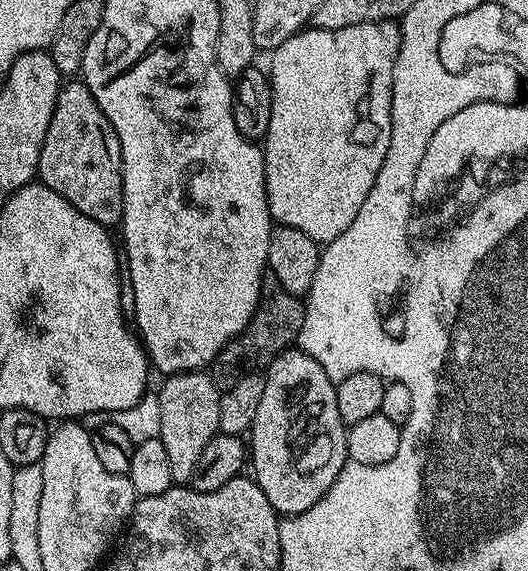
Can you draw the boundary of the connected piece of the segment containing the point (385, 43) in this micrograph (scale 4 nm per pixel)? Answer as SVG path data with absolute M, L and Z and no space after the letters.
M365 22L348 28L303 28L269 55L272 121L264 139L266 195L270 217L278 226L296 228L312 241L328 244L344 232L356 216L388 152L392 132L392 68L400 52L399 23Z

